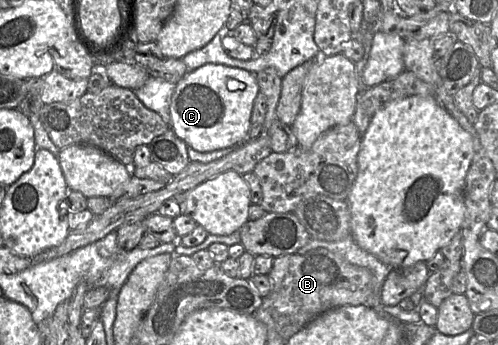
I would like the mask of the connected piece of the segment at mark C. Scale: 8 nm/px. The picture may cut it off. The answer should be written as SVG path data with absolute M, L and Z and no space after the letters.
M207 63L188 71L176 84L170 101L170 127L187 146L199 152L237 147L247 140L253 103L259 92L256 74Z

